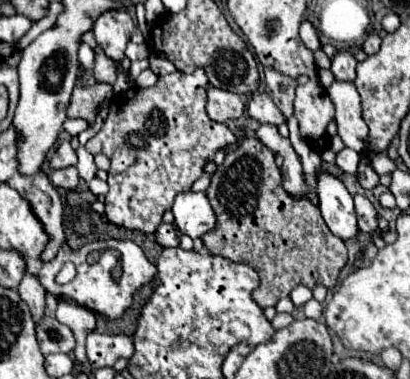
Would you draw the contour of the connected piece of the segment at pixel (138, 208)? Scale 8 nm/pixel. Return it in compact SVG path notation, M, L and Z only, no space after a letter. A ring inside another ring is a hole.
M197 68L191 74L177 70L173 74L159 76L157 82L149 88L133 86L125 94L111 98L109 114L101 130L85 144L89 152L101 152L111 160L111 168L107 172L109 192L105 196L105 216L111 224L139 230L143 234L155 234L161 224L163 212L171 210L175 194L179 194L181 190L191 190L193 182L203 174L205 164L215 158L217 150L237 144L237 136L225 124L213 122L207 116L207 86L209 82L203 68Z

